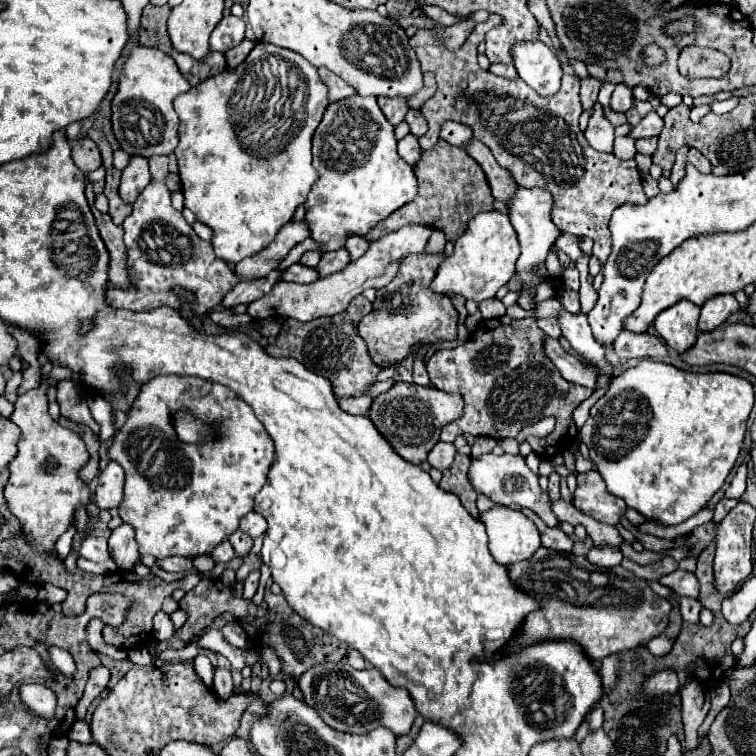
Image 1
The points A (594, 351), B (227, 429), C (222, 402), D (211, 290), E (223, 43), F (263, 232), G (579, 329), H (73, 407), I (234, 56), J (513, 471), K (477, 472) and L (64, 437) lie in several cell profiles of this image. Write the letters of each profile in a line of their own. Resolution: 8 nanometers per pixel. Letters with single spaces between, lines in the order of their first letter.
A G
B C
D
E
F
H
I
J K
L

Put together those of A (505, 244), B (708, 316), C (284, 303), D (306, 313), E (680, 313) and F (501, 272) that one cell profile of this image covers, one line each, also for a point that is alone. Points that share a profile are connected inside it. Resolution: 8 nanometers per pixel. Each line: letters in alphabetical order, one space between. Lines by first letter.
A F
B
C D
E

